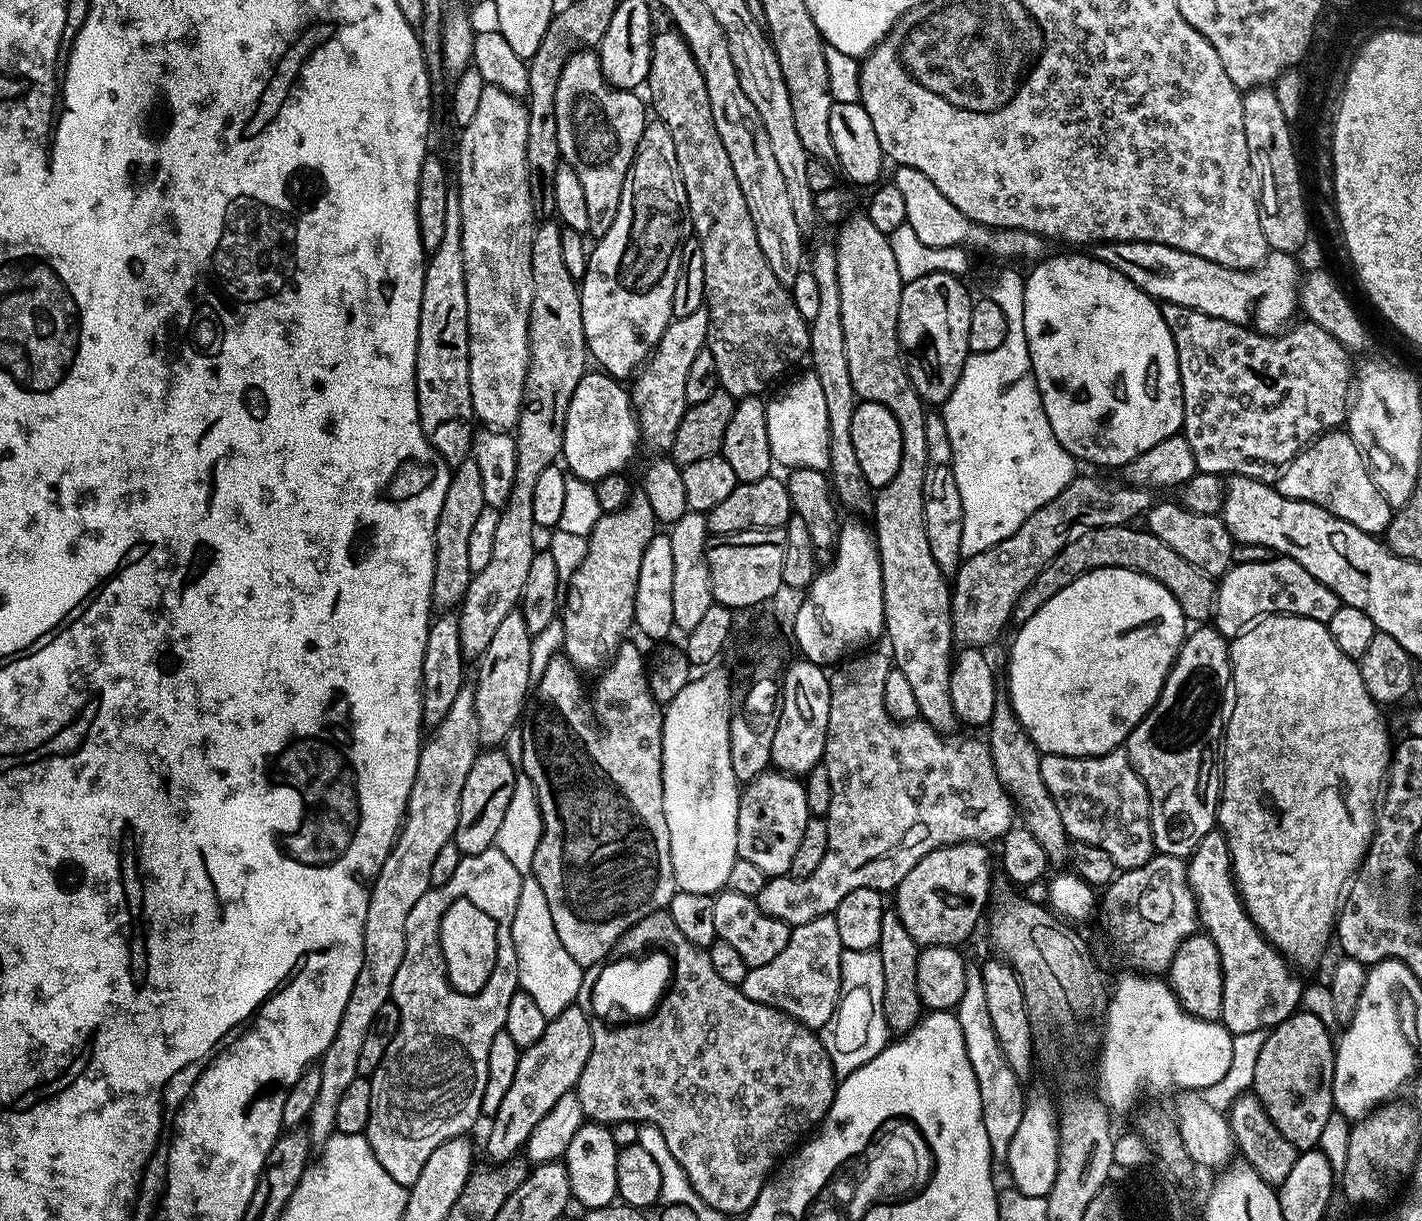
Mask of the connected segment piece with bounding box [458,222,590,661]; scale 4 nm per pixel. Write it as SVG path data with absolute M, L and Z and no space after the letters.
M544 222L533 231L532 273L534 274L534 302L532 303L532 317L528 323L528 343L532 345L532 360L528 363L526 403L514 429L516 449L518 450L518 474L514 478L514 490L508 499L508 504L500 514L498 531L494 534L494 550L490 554L490 563L486 565L486 570L473 575L470 586L464 595L464 603L458 609L461 650L469 661L476 659L479 661L483 657L486 646L490 646L490 641L494 639L494 633L497 632L499 624L505 620L506 614L517 611L520 596L524 593L526 586L526 573L530 571L530 562L534 562L534 554L538 551L538 544L532 537L532 532L534 533L534 506L532 505L534 486L538 483L538 474L542 474L542 470L546 470L546 466L555 464L561 459L570 398L574 398L574 390L590 364L588 344L584 340L584 331L582 330L580 286L570 274L570 270L566 270L566 261L562 258L562 228L559 223Z

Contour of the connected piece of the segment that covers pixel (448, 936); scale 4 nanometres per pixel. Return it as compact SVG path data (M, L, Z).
M454 896L448 902L448 906L440 912L440 916L438 916L436 938L438 938L438 942L446 950L446 952L438 952L438 954L440 954L440 962L442 962L444 980L452 980L454 994L460 994L464 998L480 998L480 994L486 992L488 984L496 976L496 968L498 968L498 954L500 954L500 916L492 916L492 912L488 912L484 904L478 904L470 896Z

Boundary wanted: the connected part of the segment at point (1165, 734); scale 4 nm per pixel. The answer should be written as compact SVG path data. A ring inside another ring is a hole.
M1196 626L1196 628L1187 633L1184 637L1184 644L1178 650L1176 661L1168 672L1166 682L1160 691L1158 702L1147 714L1138 722L1138 726L1129 734L1126 741L1128 757L1134 766L1134 770L1142 778L1142 782L1148 791L1150 798L1150 822L1152 823L1152 846L1159 854L1170 854L1171 856L1183 856L1185 858L1192 855L1192 852L1206 838L1206 834L1213 831L1218 824L1218 776L1212 773L1212 763L1217 763L1218 753L1222 748L1222 737L1224 735L1224 726L1226 723L1226 693L1229 691L1232 682L1232 659L1228 657L1230 647L1229 641L1217 629L1211 626Z

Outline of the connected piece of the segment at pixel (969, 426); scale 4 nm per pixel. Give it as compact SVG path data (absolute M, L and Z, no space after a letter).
M1000 266L996 277L988 284L987 299L994 301L1004 308L1006 314L1006 342L998 346L998 350L989 352L973 352L968 361L964 363L962 374L950 394L950 398L942 405L942 415L946 422L946 434L950 434L950 446L952 447L952 472L956 474L957 482L966 482L966 470L1000 470L1000 480L1004 482L1020 482L1020 504L1016 504L1016 510L1020 514L1028 512L1028 506L1038 510L1046 506L1070 481L1078 475L1078 461L1060 445L1054 442L1054 430L1050 430L1050 418L1046 418L1046 410L1042 406L1040 391L1034 378L1030 350L1026 342L1026 330L1024 329L1024 281L1023 275L1011 272L1011 267Z

